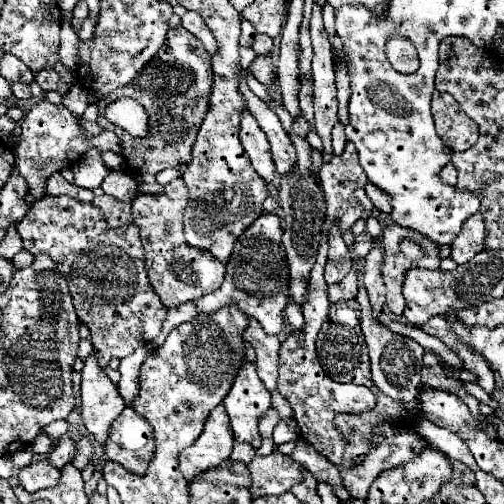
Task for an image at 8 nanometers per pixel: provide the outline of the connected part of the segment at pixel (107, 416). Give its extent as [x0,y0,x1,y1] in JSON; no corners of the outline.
[82,353,124,443]

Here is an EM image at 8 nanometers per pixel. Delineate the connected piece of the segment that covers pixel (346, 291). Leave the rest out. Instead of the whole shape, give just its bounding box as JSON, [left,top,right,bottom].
[328,269,358,303]

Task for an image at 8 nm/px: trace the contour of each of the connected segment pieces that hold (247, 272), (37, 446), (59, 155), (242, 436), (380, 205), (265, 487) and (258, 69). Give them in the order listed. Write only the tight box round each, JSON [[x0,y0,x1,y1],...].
[[152,213,288,347],[32,435,52,455],[16,97,122,203],[224,363,270,447],[366,183,390,213],[248,449,304,499],[250,55,274,85]]

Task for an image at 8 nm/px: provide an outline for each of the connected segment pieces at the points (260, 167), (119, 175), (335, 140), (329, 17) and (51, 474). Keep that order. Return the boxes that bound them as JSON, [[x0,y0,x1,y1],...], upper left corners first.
[[240,111,276,183],[102,171,138,201],[332,123,346,155],[322,1,334,37],[18,459,60,493]]

